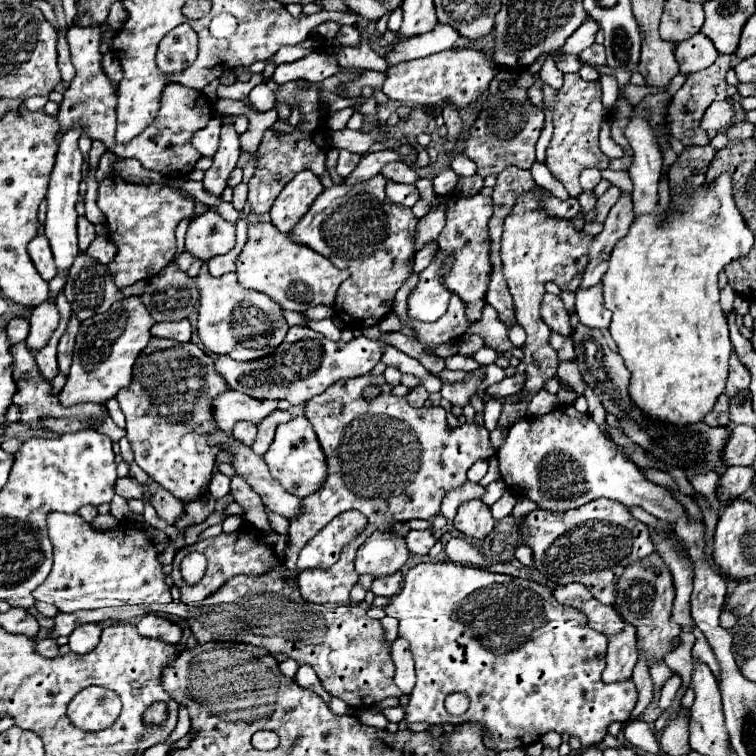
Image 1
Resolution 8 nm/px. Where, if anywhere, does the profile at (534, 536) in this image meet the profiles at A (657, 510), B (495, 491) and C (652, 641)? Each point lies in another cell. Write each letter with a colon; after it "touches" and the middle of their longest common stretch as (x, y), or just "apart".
A: touches (586, 503)
B: apart
C: touches (623, 572)

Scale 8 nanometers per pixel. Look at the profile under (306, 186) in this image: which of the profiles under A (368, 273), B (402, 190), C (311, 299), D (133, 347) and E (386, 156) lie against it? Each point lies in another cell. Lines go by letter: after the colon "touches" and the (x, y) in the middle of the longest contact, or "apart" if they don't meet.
A: touches (306, 211)
B: apart
C: touches (277, 228)
D: apart
E: apart

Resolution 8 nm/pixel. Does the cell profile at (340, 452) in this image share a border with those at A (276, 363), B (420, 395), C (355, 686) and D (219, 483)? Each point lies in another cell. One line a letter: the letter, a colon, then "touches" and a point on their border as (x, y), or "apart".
A: touches (334, 383)
B: touches (411, 404)
C: touches (322, 603)
D: apart

